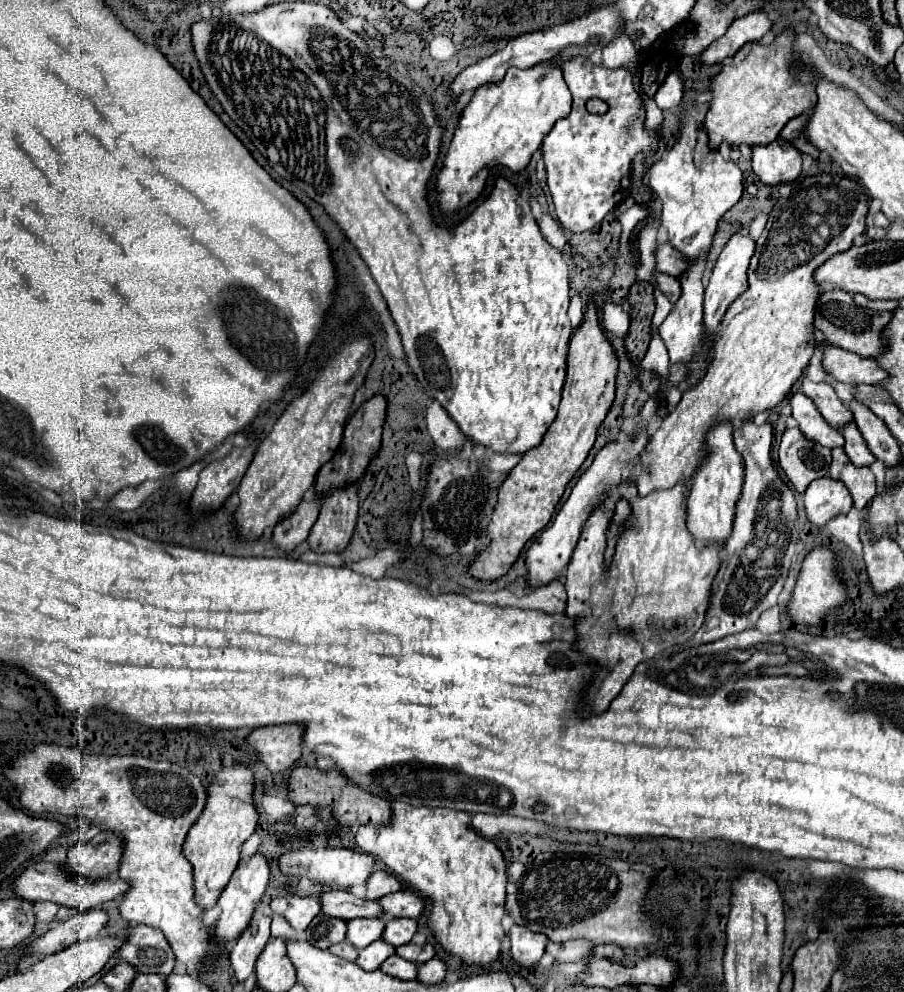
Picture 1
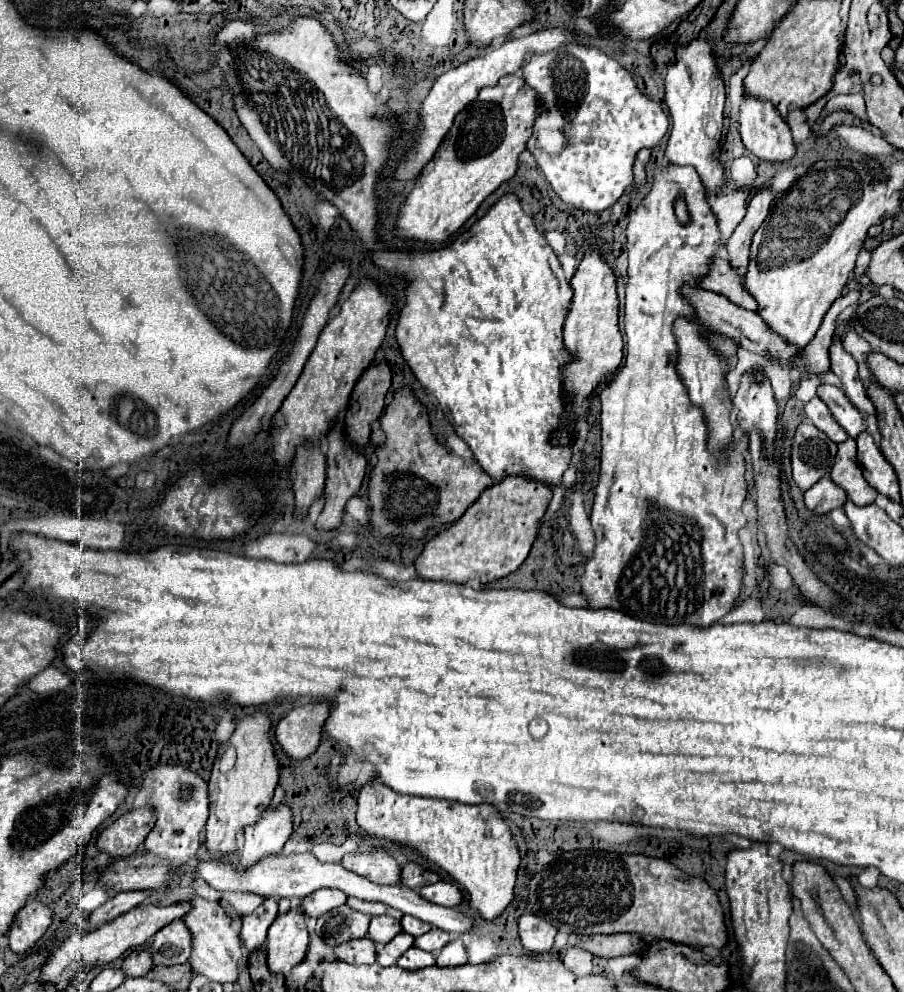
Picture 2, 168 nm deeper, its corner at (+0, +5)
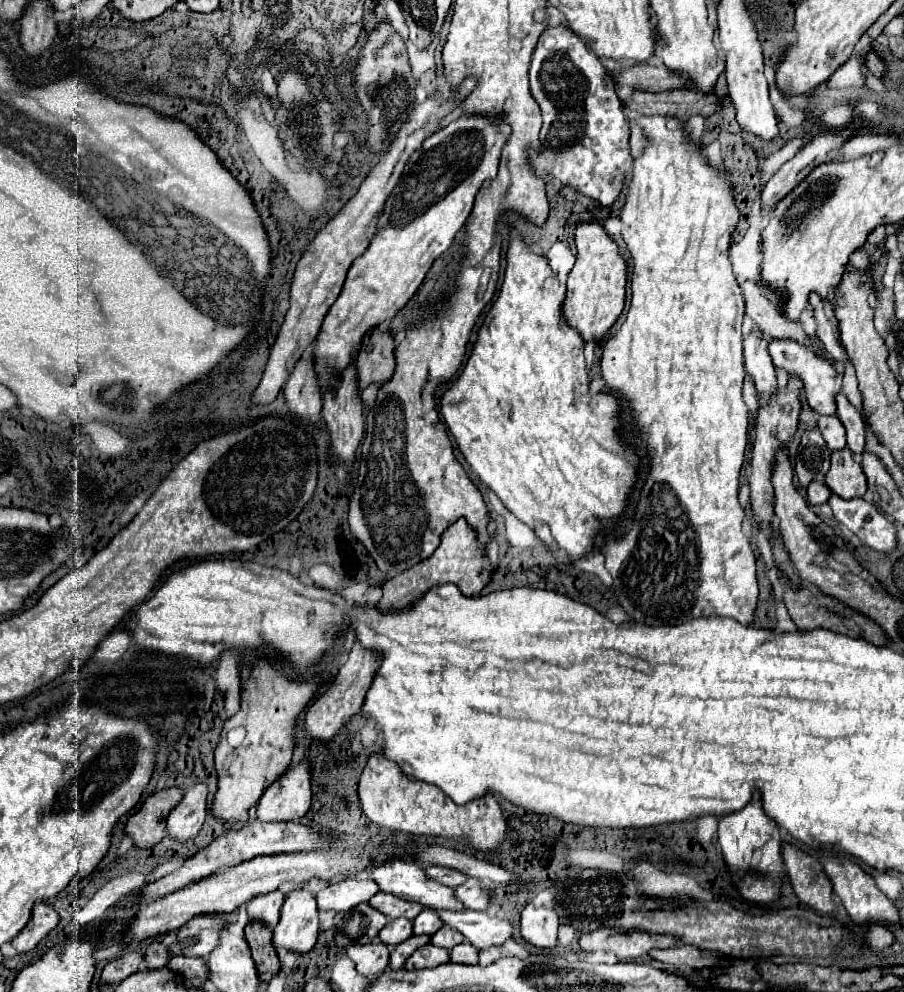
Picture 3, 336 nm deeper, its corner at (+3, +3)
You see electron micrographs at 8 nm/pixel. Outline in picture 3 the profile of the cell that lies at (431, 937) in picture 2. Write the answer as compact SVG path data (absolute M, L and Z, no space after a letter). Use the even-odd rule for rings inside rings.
M443 926L439 932L435 932L435 934L431 936L431 944L443 946L443 948L447 948L447 950L451 950L451 948L457 946L457 944L461 944L463 940L465 940L463 934L459 934L457 930L453 930L453 928L449 928L449 926Z

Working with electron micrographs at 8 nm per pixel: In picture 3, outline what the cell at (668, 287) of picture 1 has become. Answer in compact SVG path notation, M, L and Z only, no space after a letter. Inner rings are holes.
M769 340L769 352L771 352L775 368L785 368L789 374L797 374L803 380L803 384L805 384L805 398L807 398L809 406L817 414L825 414L825 416L835 414L835 410L837 410L835 396L843 388L843 382L841 382L843 380L843 372L839 372L831 360L817 358L811 348L799 346L793 340Z

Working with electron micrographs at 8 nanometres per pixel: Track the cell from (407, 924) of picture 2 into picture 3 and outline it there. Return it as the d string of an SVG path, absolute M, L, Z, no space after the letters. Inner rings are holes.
M423 910L417 918L415 918L415 934L427 934L433 936L445 922L433 912L433 910Z

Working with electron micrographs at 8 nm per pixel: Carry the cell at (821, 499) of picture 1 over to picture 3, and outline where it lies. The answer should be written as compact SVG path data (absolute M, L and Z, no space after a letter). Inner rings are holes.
M815 480L815 482L811 482L811 484L807 486L807 500L809 500L811 506L825 504L829 496L831 496L831 492L829 492L827 486L825 486L823 482L819 482L819 480Z

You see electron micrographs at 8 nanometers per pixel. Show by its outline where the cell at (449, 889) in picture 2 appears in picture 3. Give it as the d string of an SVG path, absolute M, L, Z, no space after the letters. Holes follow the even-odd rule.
M469 878L463 886L457 886L457 898L465 904L469 910L487 910L491 902L491 890L485 882Z

